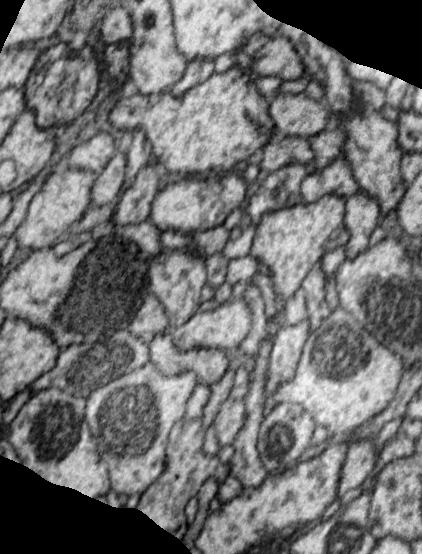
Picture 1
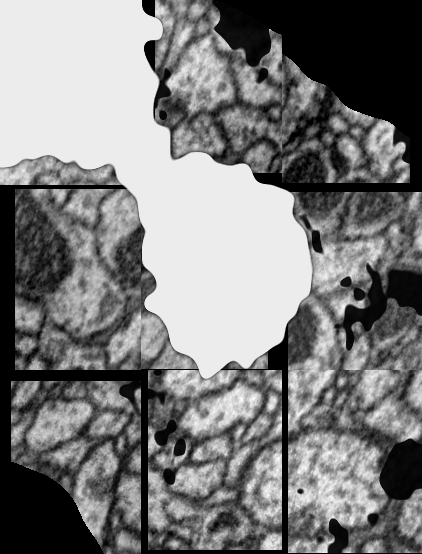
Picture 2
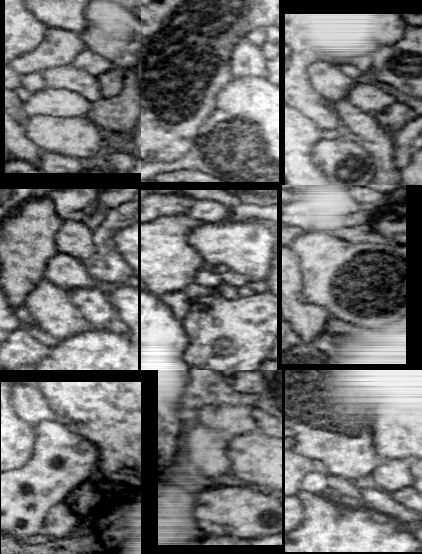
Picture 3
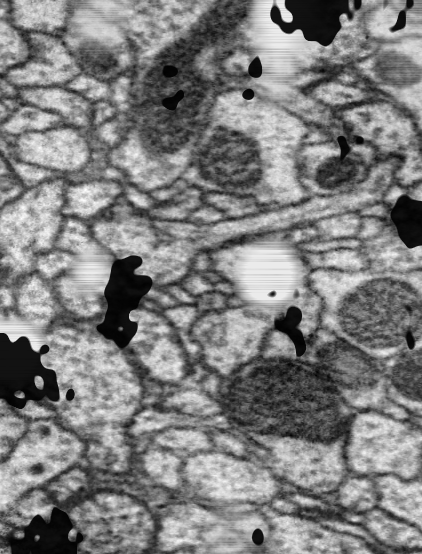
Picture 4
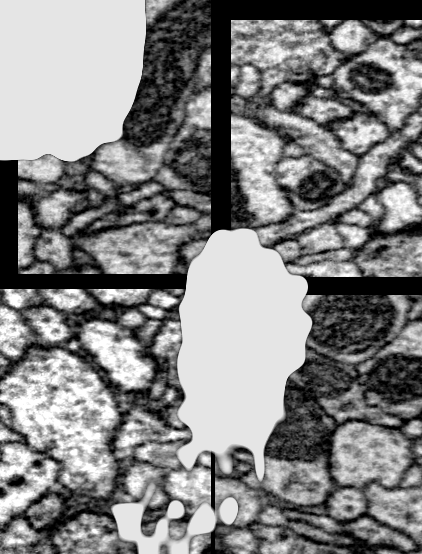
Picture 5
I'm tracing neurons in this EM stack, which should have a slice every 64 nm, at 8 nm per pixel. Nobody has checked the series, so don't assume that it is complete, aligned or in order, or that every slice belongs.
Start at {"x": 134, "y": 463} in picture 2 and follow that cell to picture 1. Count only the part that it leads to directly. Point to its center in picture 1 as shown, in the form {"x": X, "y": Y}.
{"x": 337, "y": 178}

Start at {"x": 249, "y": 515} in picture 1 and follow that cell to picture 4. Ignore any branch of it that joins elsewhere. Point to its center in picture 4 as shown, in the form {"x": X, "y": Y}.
{"x": 393, "y": 133}

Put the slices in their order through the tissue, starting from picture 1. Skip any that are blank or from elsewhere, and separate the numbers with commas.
1, 4, 5, 3, 2

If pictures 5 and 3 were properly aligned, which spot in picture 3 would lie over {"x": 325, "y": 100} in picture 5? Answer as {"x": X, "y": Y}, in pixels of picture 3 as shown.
{"x": 361, "y": 81}

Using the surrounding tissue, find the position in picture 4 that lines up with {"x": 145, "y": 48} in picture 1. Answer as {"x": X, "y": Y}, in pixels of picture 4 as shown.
{"x": 42, "y": 463}

